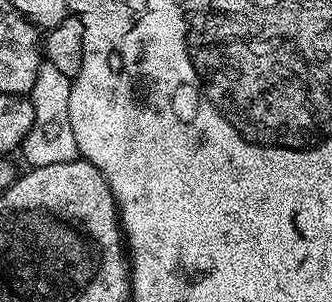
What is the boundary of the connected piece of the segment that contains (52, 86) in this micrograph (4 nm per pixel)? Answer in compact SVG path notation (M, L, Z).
M43 61L38 70L36 84L28 95L32 108L36 112L36 120L32 124L32 132L22 141L20 154L26 157L26 166L33 168L44 164L64 164L73 162L79 157L76 136L72 136L72 120L68 120L68 96L72 78L50 62Z

